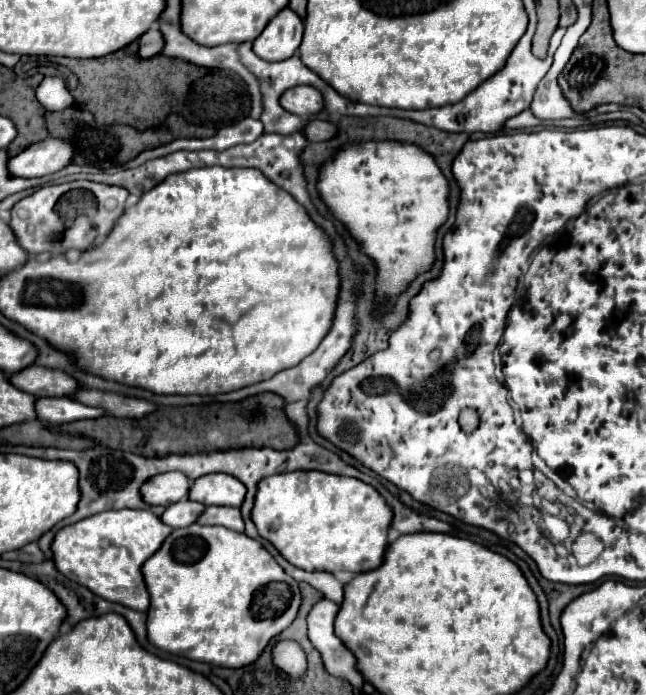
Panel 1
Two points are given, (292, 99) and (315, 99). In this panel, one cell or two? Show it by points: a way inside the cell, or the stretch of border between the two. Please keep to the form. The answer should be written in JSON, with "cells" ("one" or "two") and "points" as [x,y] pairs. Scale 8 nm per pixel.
{"cells":"one","points":[[306,92]]}

